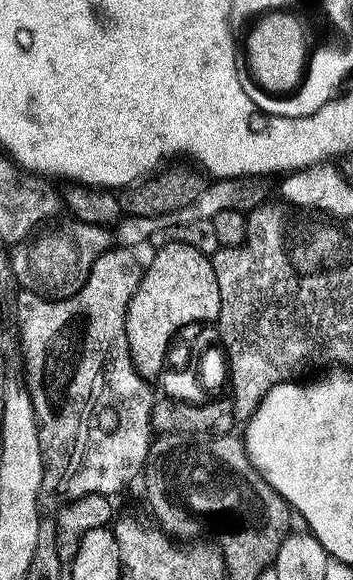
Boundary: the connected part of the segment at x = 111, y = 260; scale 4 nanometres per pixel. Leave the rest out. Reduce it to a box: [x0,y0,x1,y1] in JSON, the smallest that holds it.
[18,249,156,513]

